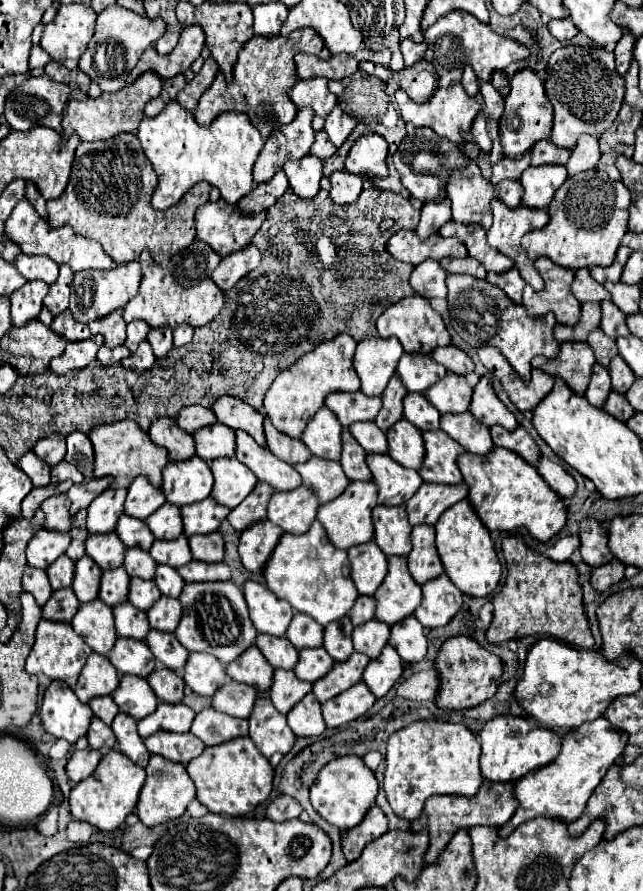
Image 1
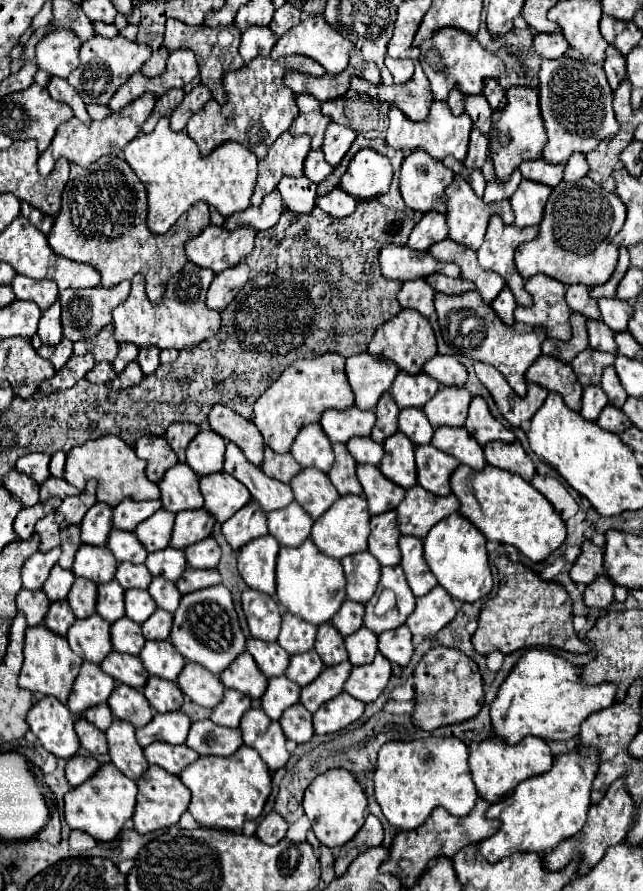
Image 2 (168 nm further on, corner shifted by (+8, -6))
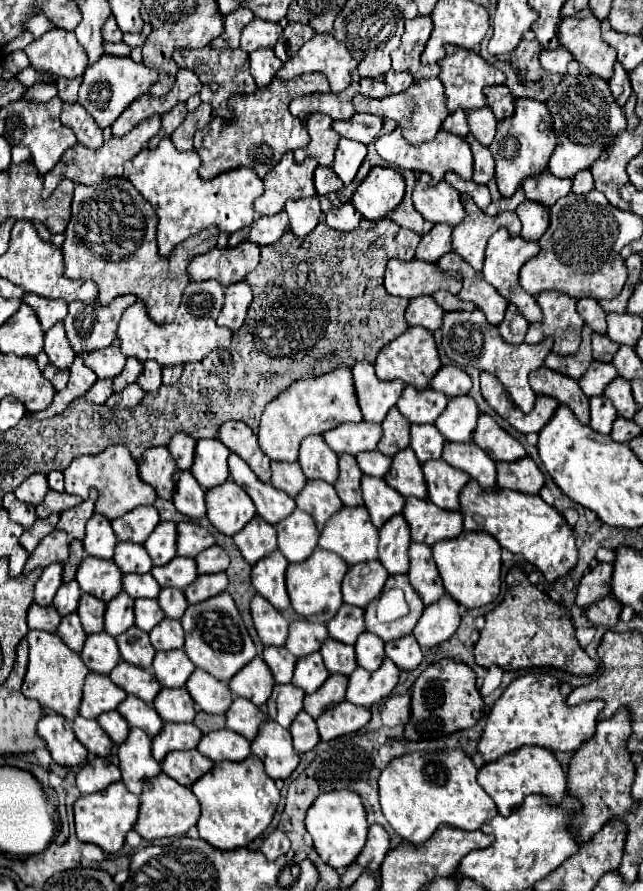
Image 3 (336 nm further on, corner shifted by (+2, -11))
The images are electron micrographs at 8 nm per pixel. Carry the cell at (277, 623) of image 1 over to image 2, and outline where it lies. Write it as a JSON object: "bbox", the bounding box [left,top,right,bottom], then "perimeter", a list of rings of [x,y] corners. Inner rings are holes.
{"bbox":[243,589,281,641],"perimeter":[[[245,589],[243,597],[243,611],[249,623],[251,637],[259,637],[261,641],[277,641],[279,627],[281,627],[281,613],[273,597],[259,593],[255,589]]]}

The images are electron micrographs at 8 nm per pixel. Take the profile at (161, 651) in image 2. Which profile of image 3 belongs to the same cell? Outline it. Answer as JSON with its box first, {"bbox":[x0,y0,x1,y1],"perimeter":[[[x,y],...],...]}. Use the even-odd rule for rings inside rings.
{"bbox":[153,650,195,688],"perimeter":[[[169,650],[169,652],[155,654],[155,660],[153,660],[155,678],[167,688],[185,686],[187,678],[193,674],[193,670],[195,670],[195,666],[185,656],[183,650]]]}

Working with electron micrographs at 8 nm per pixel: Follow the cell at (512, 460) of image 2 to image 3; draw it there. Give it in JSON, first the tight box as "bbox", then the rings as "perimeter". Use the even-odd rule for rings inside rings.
{"bbox":[497,456,543,494],"perimeter":[[[525,456],[513,464],[497,464],[497,486],[525,494],[539,494],[543,488],[543,474],[537,464]]]}

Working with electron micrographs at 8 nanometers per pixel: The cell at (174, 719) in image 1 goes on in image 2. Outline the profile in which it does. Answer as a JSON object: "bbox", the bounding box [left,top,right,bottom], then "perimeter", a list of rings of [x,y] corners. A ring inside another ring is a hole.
{"bbox":[137,711,191,747],"perimeter":[[[183,711],[173,713],[157,713],[147,725],[137,729],[137,743],[147,747],[153,741],[165,741],[171,745],[185,743],[191,721]]]}

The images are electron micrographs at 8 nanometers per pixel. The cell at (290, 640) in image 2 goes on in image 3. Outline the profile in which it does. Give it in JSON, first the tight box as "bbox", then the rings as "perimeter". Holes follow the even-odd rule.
{"bbox":[285,620,327,658],"perimeter":[[[295,620],[289,624],[289,636],[285,642],[285,648],[301,658],[311,652],[317,652],[321,644],[327,640],[327,626],[315,624],[309,620]]]}

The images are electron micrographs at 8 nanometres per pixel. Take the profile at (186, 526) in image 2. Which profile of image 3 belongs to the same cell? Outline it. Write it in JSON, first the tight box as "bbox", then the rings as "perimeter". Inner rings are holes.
{"bbox":[177,522,215,558],"perimeter":[[[179,522],[177,524],[177,554],[195,558],[203,550],[215,544],[215,538],[211,532],[207,532],[203,526],[193,522]]]}

